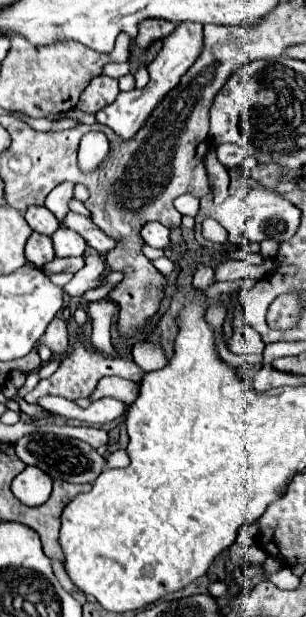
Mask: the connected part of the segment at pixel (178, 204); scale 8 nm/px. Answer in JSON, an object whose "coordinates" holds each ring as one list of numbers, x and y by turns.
{"coordinates":[[182,195,174,201,174,207,182,213,182,215,190,215,196,217,198,213,198,199,194,195]]}

